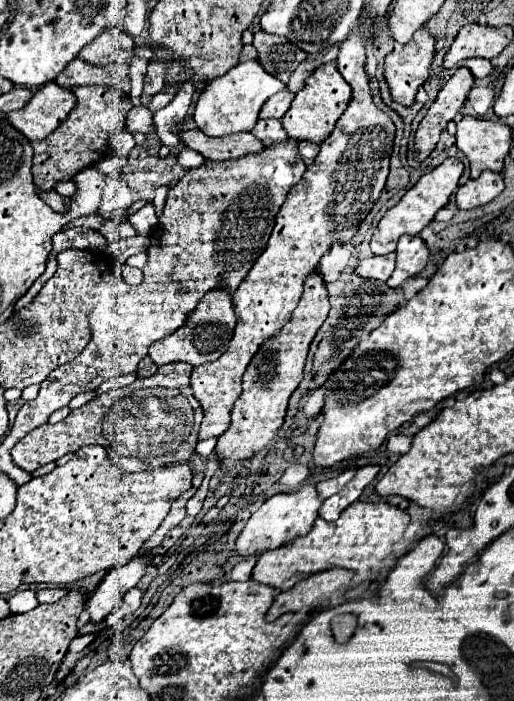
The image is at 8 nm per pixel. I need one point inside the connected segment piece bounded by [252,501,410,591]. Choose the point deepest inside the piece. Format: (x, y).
(363, 535)

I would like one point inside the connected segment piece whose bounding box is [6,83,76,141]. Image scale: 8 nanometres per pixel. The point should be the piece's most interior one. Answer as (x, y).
(50, 105)

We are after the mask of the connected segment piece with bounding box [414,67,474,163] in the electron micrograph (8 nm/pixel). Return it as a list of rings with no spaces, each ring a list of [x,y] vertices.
[[[460,67],[456,73],[448,79],[448,83],[440,89],[436,101],[430,105],[426,117],[422,119],[418,131],[416,131],[416,145],[414,145],[414,159],[422,163],[432,149],[436,147],[440,133],[446,129],[446,123],[452,121],[458,111],[462,109],[462,103],[468,95],[468,91],[474,85],[474,75],[470,69]]]

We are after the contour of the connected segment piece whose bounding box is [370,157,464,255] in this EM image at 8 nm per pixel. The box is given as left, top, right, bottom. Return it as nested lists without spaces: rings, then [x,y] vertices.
[[[448,157],[444,163],[440,163],[436,169],[432,169],[430,173],[422,175],[418,179],[418,183],[406,191],[406,195],[384,213],[384,217],[378,223],[378,231],[372,235],[370,241],[370,249],[374,255],[388,255],[392,251],[396,251],[396,243],[402,235],[418,235],[436,215],[438,209],[442,209],[450,195],[458,189],[458,179],[462,177],[462,161],[456,157]]]

